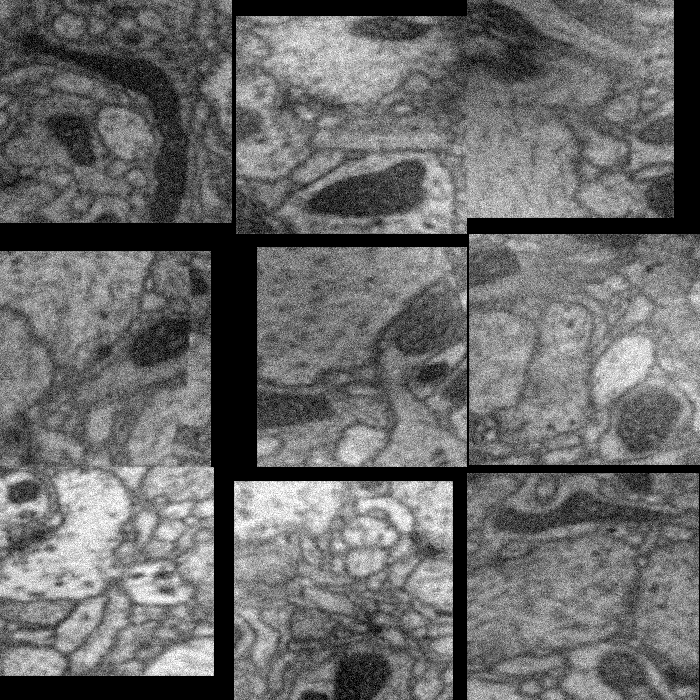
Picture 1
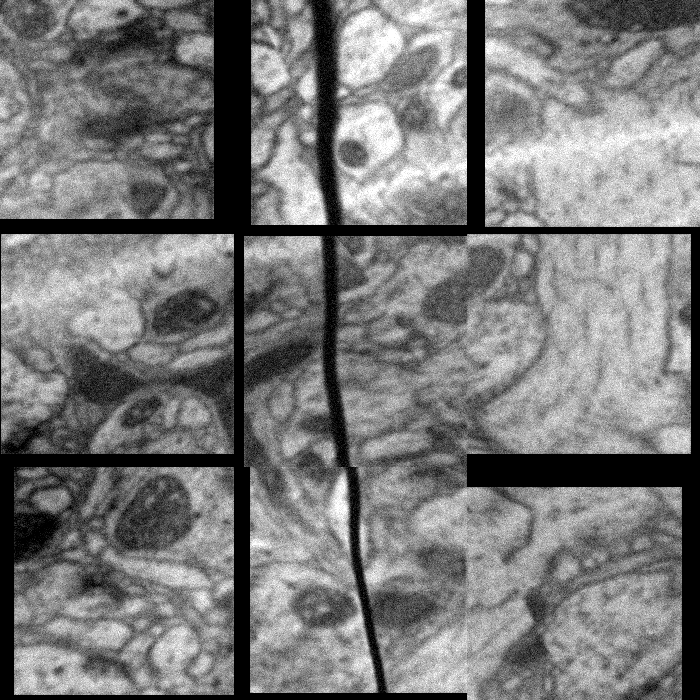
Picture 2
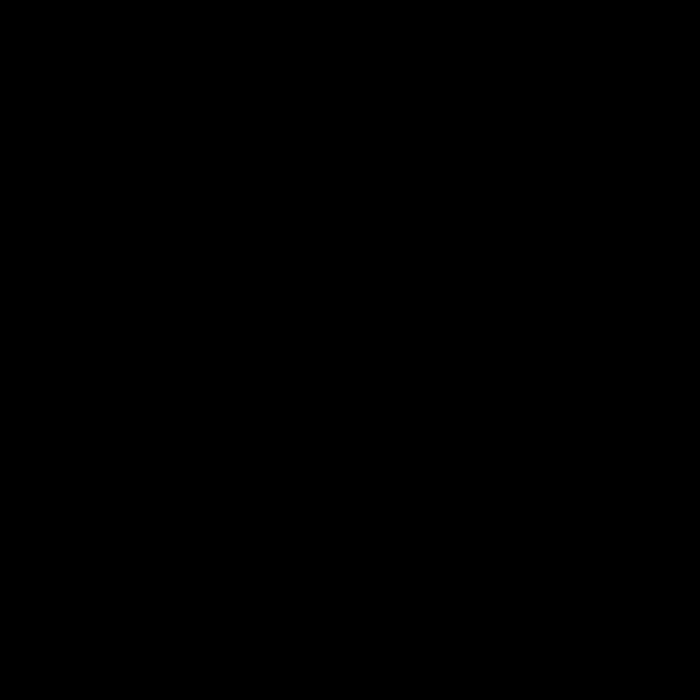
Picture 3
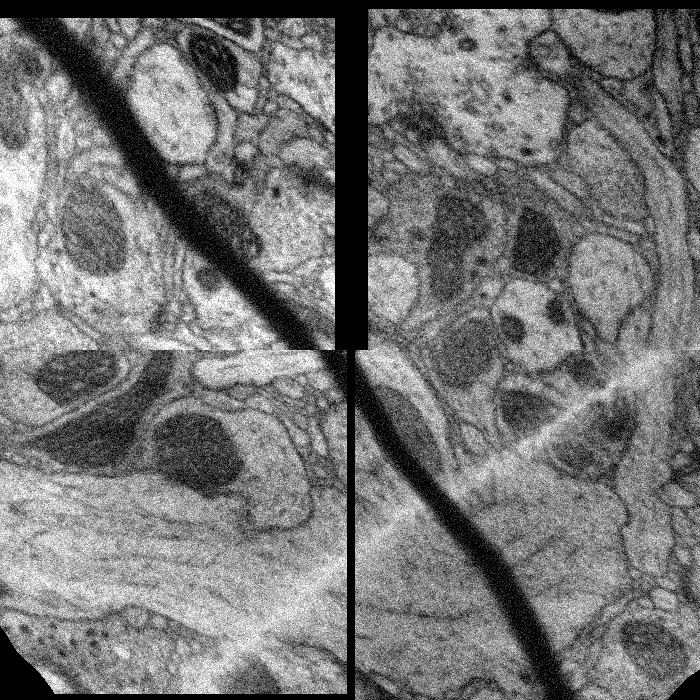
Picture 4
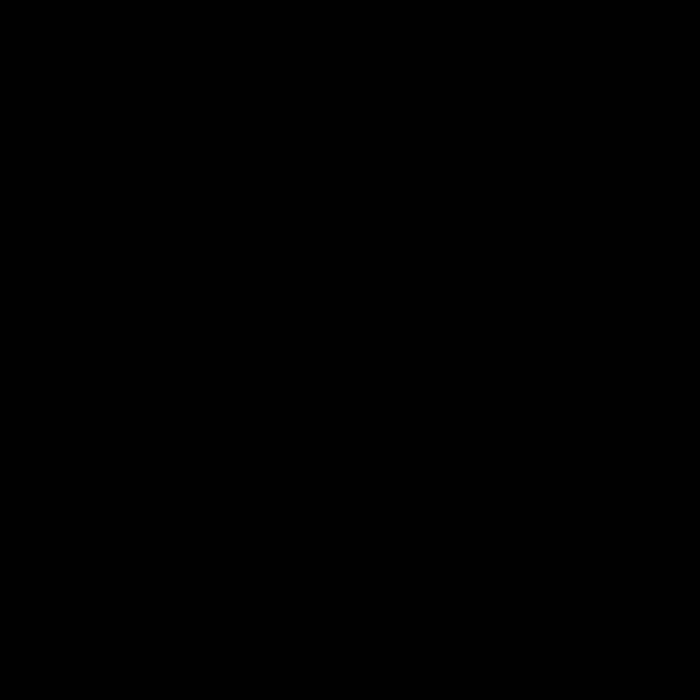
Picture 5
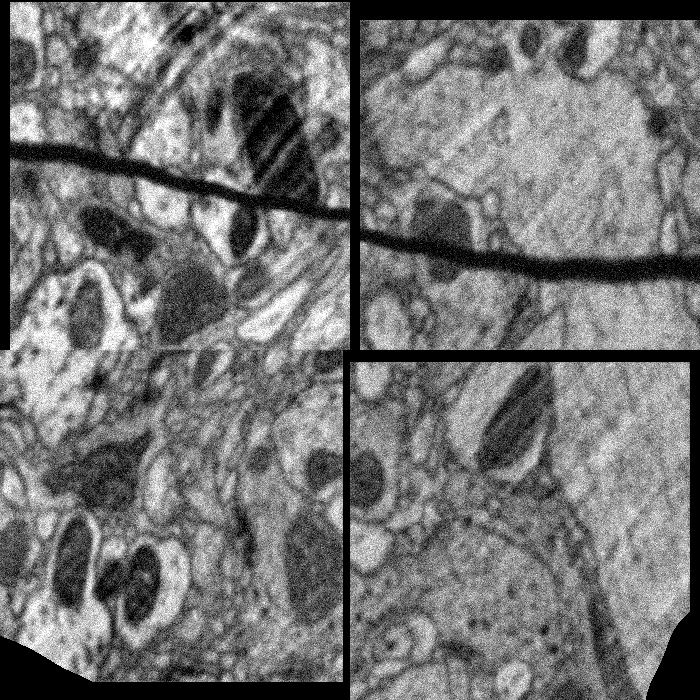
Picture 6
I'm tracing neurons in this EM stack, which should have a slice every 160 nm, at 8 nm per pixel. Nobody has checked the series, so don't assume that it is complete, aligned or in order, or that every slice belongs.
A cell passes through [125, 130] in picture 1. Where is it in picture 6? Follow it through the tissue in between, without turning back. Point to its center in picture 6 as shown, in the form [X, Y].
[158, 576]

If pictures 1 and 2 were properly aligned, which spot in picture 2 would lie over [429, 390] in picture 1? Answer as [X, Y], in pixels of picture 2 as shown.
[452, 54]

